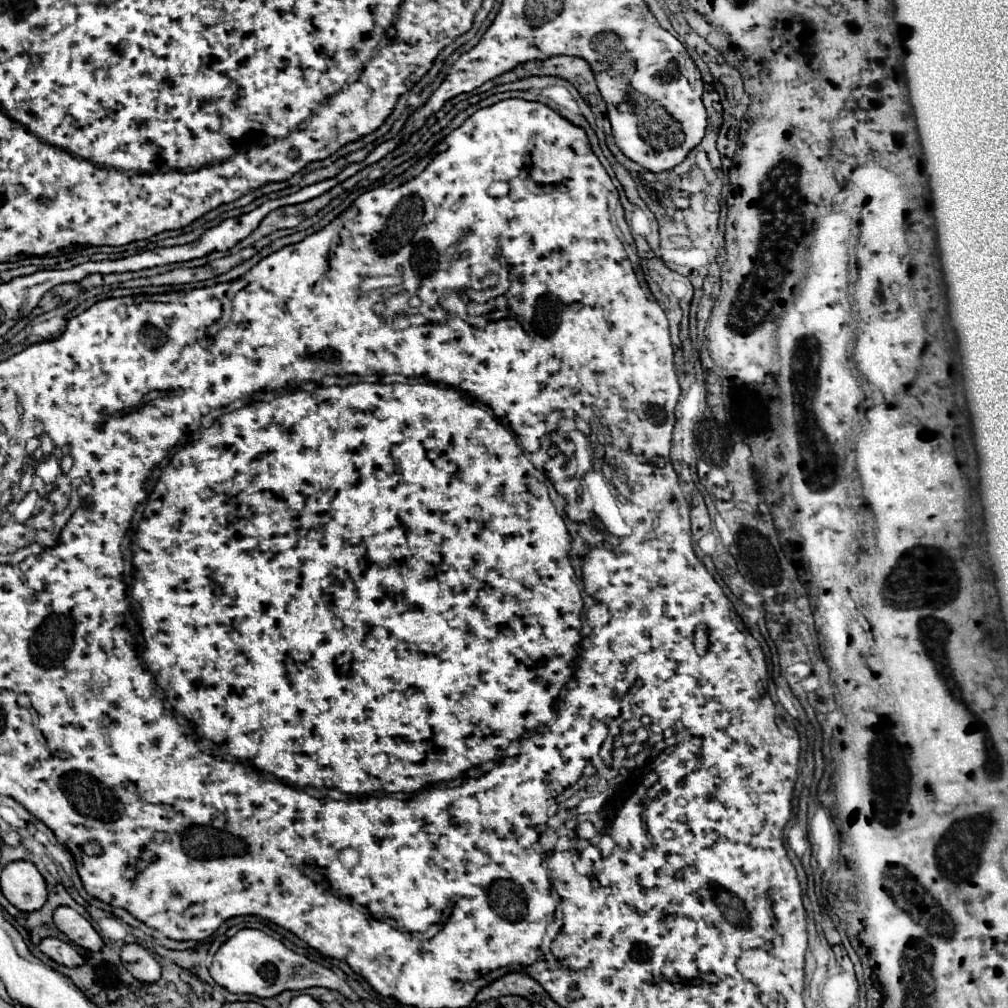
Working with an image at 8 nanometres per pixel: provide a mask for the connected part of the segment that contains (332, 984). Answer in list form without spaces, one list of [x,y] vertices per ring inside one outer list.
[[[241,929],[229,941],[225,941],[215,953],[209,973],[221,987],[225,987],[231,993],[275,997],[285,989],[301,991],[307,987],[329,987],[329,989],[337,989],[341,995],[345,995],[351,1001],[359,999],[353,993],[353,989],[341,977],[337,977],[331,969],[303,955],[297,955],[295,951],[287,949],[281,941],[265,935],[259,929]]]

